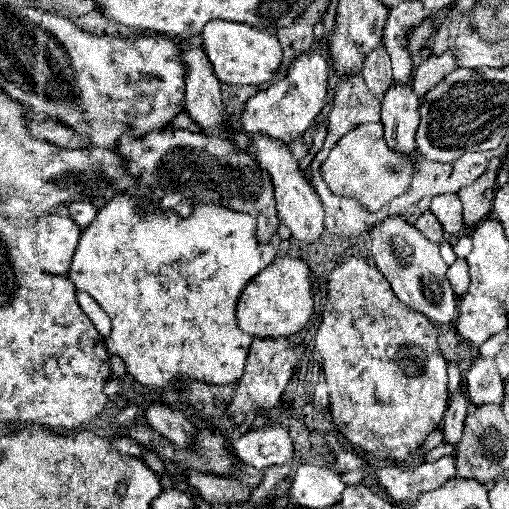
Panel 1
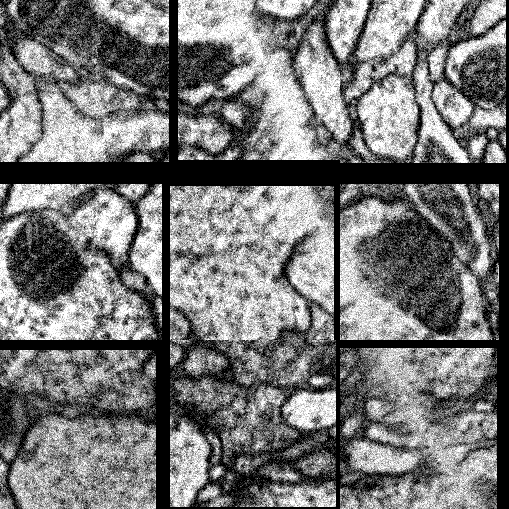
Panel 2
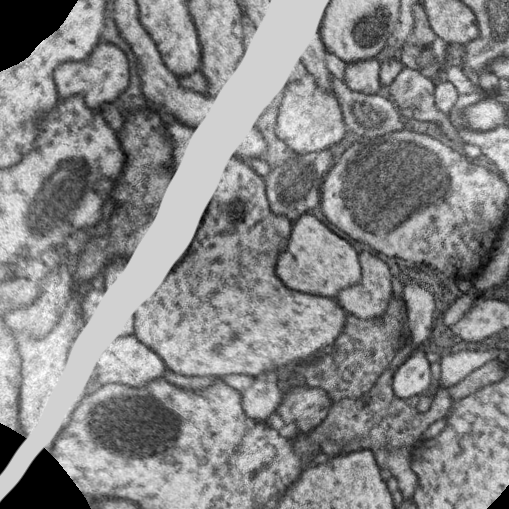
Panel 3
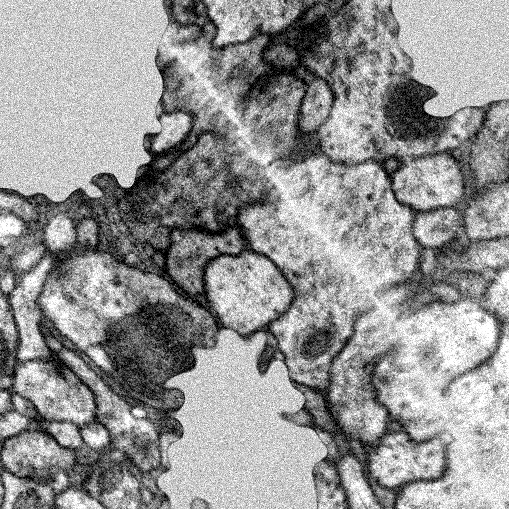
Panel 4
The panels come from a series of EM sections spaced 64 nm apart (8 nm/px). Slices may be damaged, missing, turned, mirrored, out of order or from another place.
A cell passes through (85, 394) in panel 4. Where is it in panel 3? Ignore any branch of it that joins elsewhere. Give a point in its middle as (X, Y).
(485, 115)

